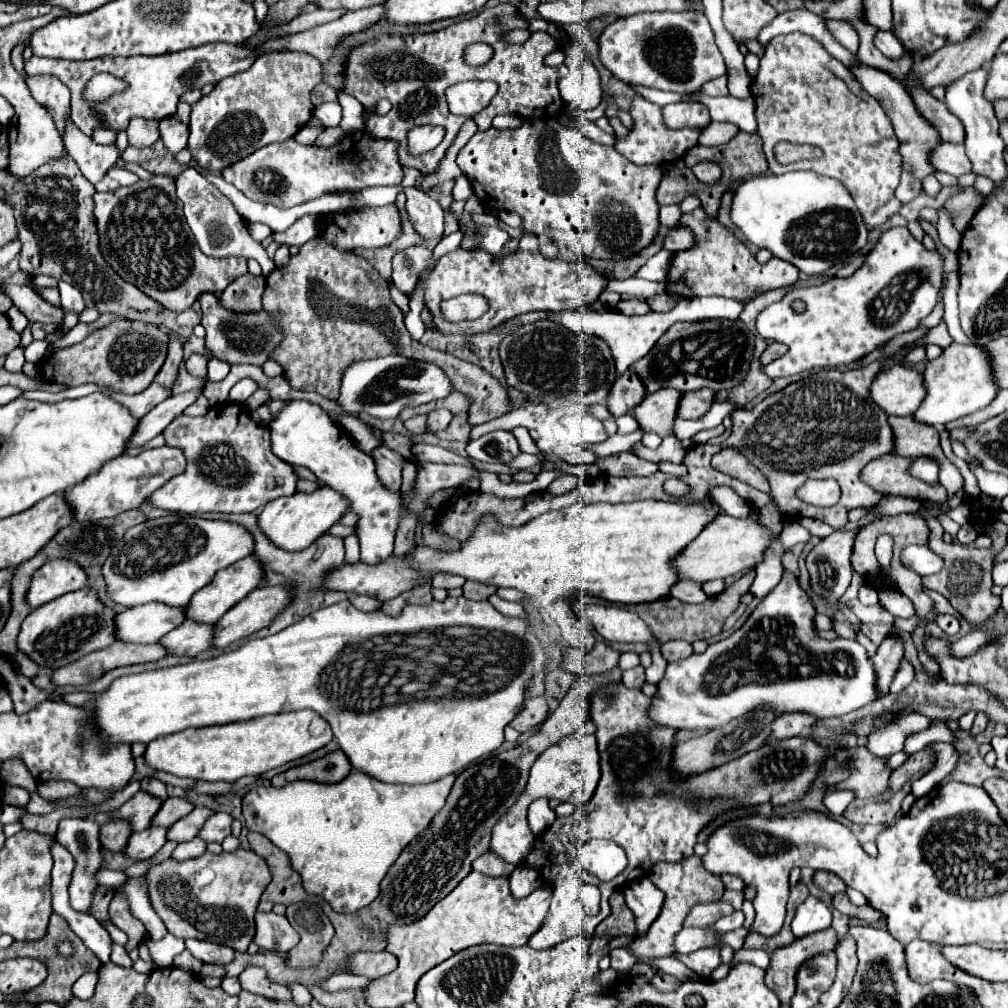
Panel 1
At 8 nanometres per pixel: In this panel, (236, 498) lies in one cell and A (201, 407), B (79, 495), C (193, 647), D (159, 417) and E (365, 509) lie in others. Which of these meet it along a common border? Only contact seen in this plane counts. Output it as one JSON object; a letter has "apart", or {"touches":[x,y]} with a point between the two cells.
{"A":{"touches":[196,416]},"B":{"touches":[176,475]},"C":"apart","D":{"touches":[171,422]},"E":{"touches":[273,452]}}

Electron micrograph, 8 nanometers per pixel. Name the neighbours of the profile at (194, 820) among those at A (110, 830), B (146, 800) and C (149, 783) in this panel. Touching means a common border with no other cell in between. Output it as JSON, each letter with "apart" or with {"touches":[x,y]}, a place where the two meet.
{"A":"apart","B":"apart","C":"apart"}

